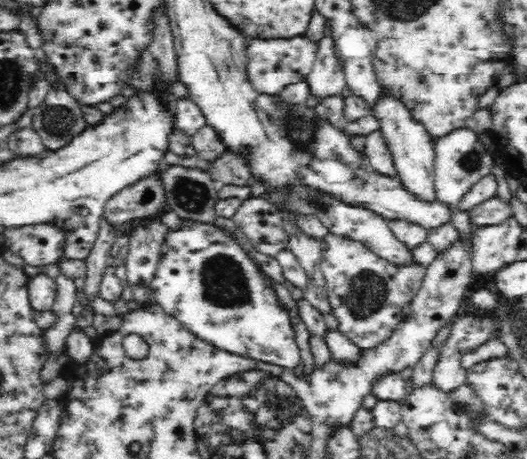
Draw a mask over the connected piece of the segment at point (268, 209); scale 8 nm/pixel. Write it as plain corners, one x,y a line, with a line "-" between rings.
253,197
242,201
230,220
258,253
275,258
280,251
287,250
288,235
282,226
282,215
268,197

